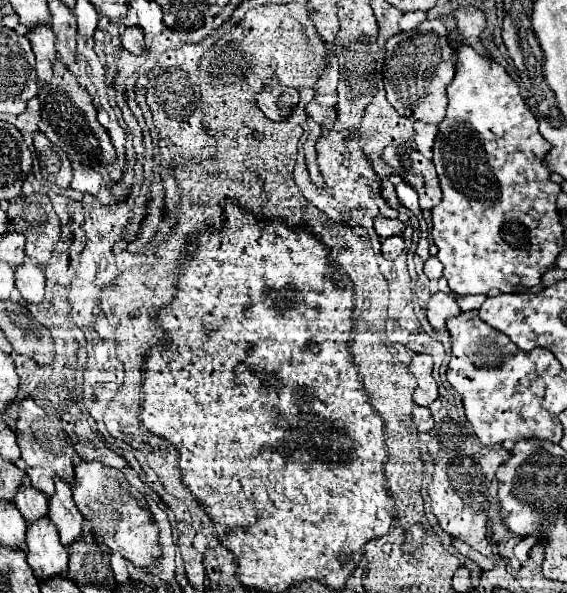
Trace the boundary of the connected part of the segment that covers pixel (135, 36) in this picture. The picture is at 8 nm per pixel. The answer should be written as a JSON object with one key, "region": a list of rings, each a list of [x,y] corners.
{"region":[[[127,27],[121,35],[121,45],[133,55],[143,55],[145,53],[145,35],[139,27]]]}

